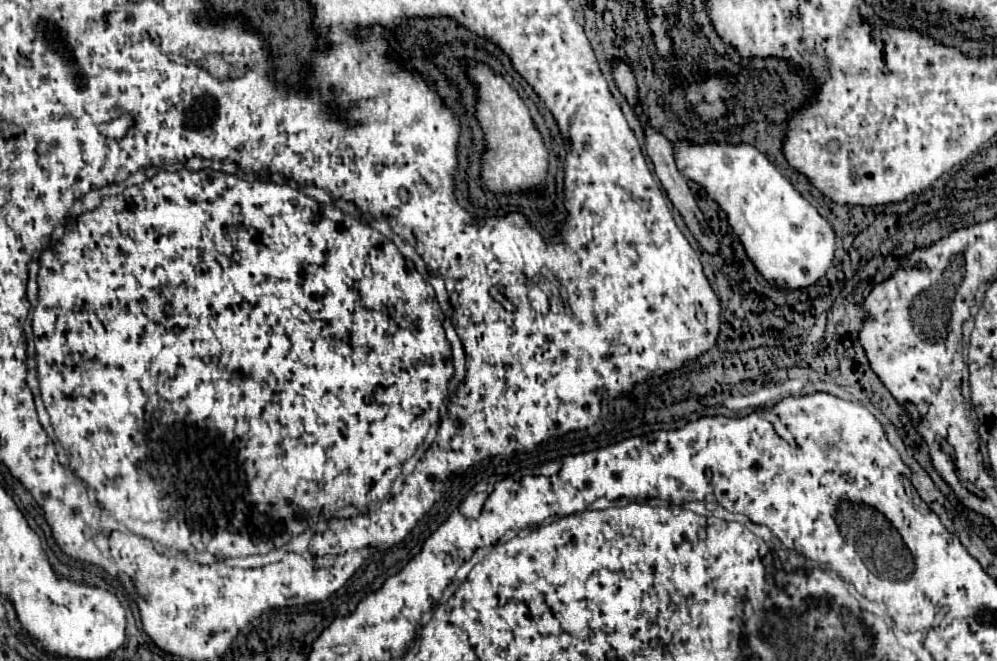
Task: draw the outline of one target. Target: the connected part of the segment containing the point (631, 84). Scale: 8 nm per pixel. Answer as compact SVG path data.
M614 61L614 63L612 63L612 73L614 73L614 81L616 81L620 93L622 93L630 103L636 103L636 99L638 99L638 89L636 89L636 79L634 79L632 69L628 67L628 63L624 63L624 61Z

